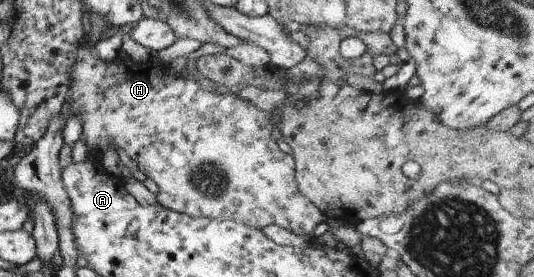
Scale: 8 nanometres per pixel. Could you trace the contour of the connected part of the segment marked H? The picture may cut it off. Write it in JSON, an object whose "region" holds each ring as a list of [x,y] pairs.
{"region":[[[86,44],[76,48],[68,74],[65,101],[69,104],[69,113],[79,118],[79,139],[83,140],[86,152],[92,159],[97,154],[98,159],[101,143],[104,147],[111,144],[114,150],[123,150],[138,170],[155,182],[159,189],[156,202],[165,209],[189,217],[230,219],[259,230],[274,224],[297,236],[311,236],[318,224],[327,222],[298,192],[292,157],[281,152],[271,137],[269,114],[243,102],[236,94],[219,95],[201,90],[195,80],[166,71],[158,60],[134,61],[121,49],[111,61],[103,61]]]}

